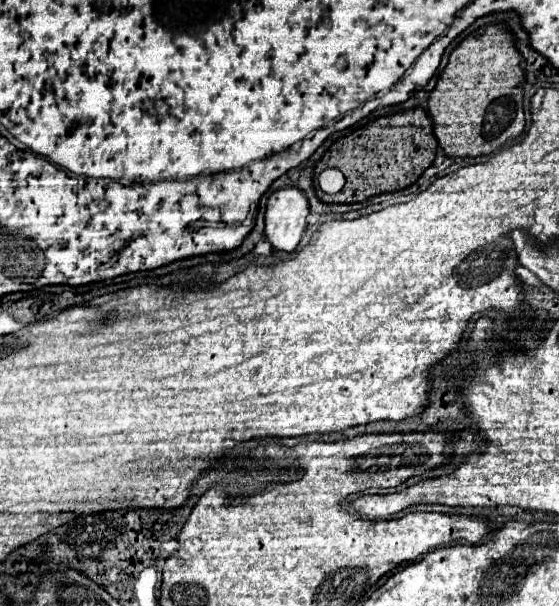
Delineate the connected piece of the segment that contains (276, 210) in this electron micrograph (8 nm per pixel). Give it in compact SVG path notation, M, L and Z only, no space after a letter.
M281 188L269 196L265 240L273 250L293 252L307 228L309 204L299 188Z

